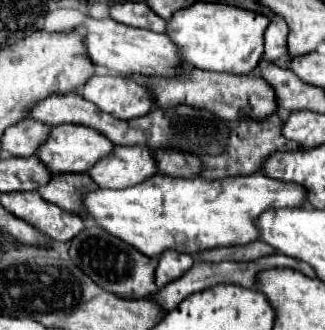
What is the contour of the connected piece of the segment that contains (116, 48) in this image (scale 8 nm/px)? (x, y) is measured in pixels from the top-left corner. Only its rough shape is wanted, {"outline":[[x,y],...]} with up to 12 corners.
{"outline":[[87,17],[73,33],[119,75],[173,75],[185,65],[165,33]]}

